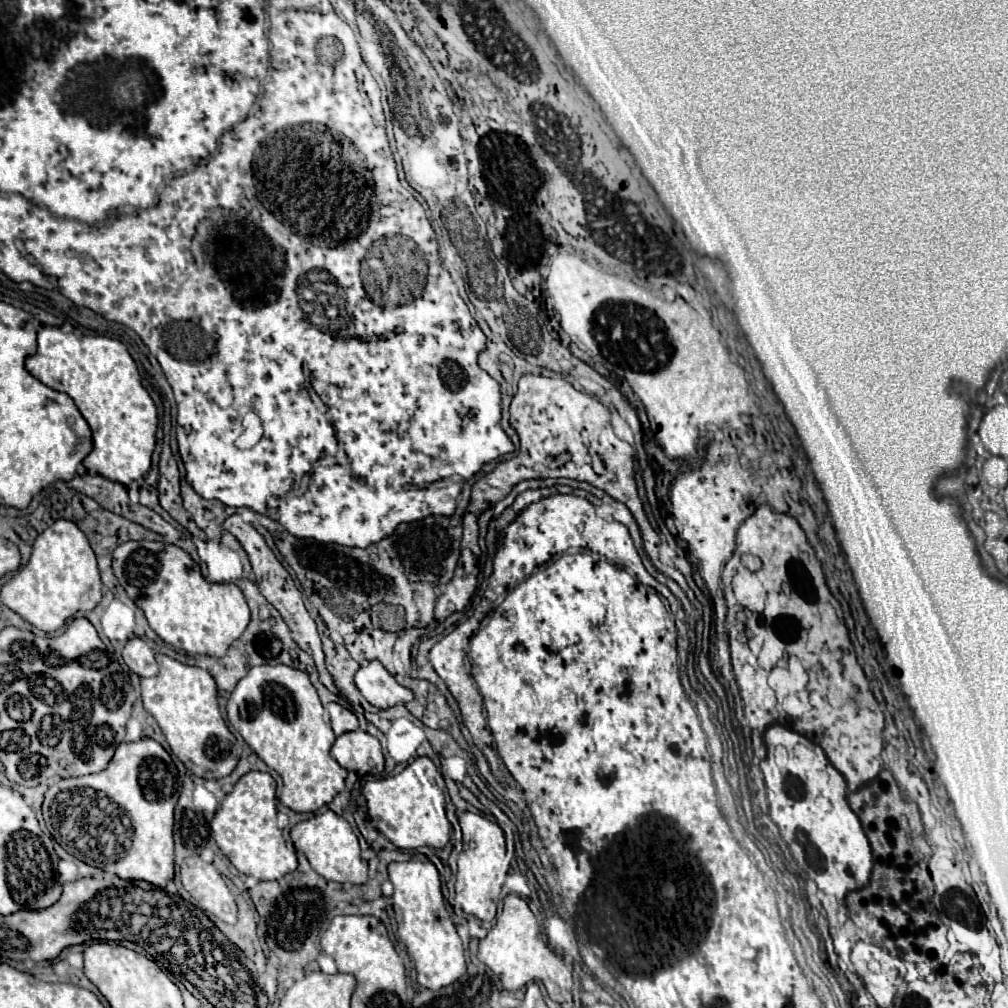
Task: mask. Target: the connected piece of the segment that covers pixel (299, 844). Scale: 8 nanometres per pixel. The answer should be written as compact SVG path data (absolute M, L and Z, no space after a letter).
M326 810L322 814L298 822L290 830L290 836L296 851L304 854L310 866L326 880L350 882L350 884L368 882L368 862L362 859L360 844L354 830L344 818L336 816L332 810Z

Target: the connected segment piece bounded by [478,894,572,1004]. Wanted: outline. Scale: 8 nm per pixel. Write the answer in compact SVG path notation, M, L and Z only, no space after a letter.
M508 894L504 898L504 910L502 910L500 918L496 920L496 924L492 926L488 936L484 940L480 940L478 960L482 964L486 964L502 980L502 986L506 990L520 990L528 982L540 980L546 986L548 996L554 1002L564 1004L570 1000L572 972L566 968L564 960L548 948L546 940L540 934L540 924L536 920L536 916L528 908L528 904L516 894Z

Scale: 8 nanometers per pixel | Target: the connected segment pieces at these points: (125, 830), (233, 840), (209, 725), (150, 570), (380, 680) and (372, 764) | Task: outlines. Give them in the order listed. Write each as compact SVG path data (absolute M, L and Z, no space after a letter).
M142 738L138 742L122 742L102 772L56 780L48 788L42 804L46 828L54 840L78 860L94 868L102 868L104 872L114 872L124 880L144 880L164 888L175 875L173 826L178 802L176 778L178 770L170 754L156 740Z
M248 772L224 798L210 823L211 836L222 854L236 866L238 872L258 880L278 880L284 874L294 872L298 866L296 854L286 848L277 826L276 803L276 780L268 772Z
M156 654L156 660L160 666L158 674L142 678L142 700L146 712L158 722L172 752L192 774L206 780L228 776L236 768L242 748L220 716L214 678L208 670L182 664L164 654Z
M150 540L120 544L114 550L112 570L114 570L114 576L118 578L120 586L126 590L126 594L146 614L150 628L166 644L172 644L174 648L184 650L190 656L196 656L196 654L206 654L206 656L216 656L216 658L224 656L226 650L230 648L230 644L240 638L240 634L246 630L246 626L250 622L250 610L242 596L242 590L236 584L208 582L200 574L200 566L182 548L178 548L174 544L150 542Z
M362 662L356 672L356 686L362 696L376 708L392 708L398 704L408 704L414 694L400 686L380 662Z
M354 730L338 736L332 746L332 756L342 768L360 774L380 774L384 770L380 742L364 730Z

